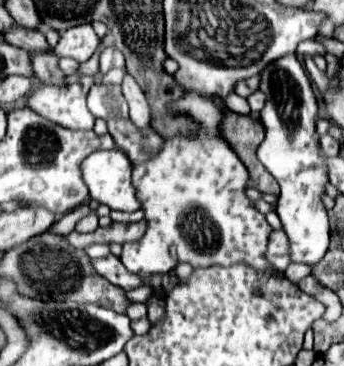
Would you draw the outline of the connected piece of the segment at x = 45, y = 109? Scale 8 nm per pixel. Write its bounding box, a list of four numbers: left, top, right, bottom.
[27,71,102,129]

